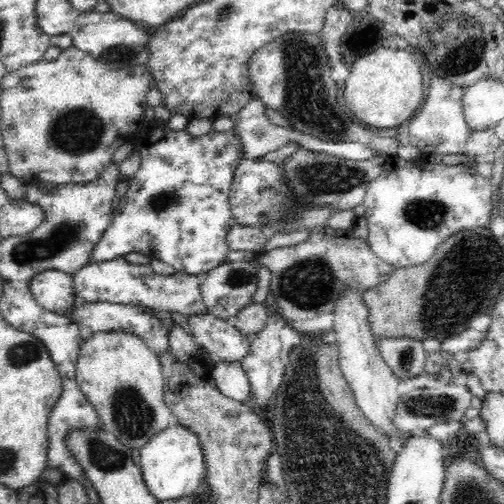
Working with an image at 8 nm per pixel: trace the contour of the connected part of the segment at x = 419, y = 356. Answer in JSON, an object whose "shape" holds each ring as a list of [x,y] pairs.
{"shape":[[[382,337],[377,345],[382,359],[399,380],[425,377],[426,353],[421,340],[410,337]]]}

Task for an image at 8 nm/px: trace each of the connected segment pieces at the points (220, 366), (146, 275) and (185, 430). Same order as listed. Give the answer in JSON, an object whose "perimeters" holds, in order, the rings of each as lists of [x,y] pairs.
{"perimeters":[[[[216,360],[215,367],[210,368],[209,371],[216,384],[217,390],[220,390],[226,397],[240,402],[244,402],[246,398],[250,397],[251,385],[241,363]]],[[[117,257],[114,260],[90,261],[74,274],[74,298],[76,298],[76,304],[110,302],[125,306],[141,306],[157,312],[176,311],[184,317],[190,318],[194,314],[208,314],[200,290],[202,277],[202,274],[190,276],[183,273],[174,273],[171,276],[157,275],[151,266],[130,264],[124,257]]],[[[172,423],[164,430],[157,432],[140,448],[142,476],[147,484],[148,491],[160,502],[196,493],[202,471],[205,469],[206,452],[203,450],[202,441],[188,426]]]]}

